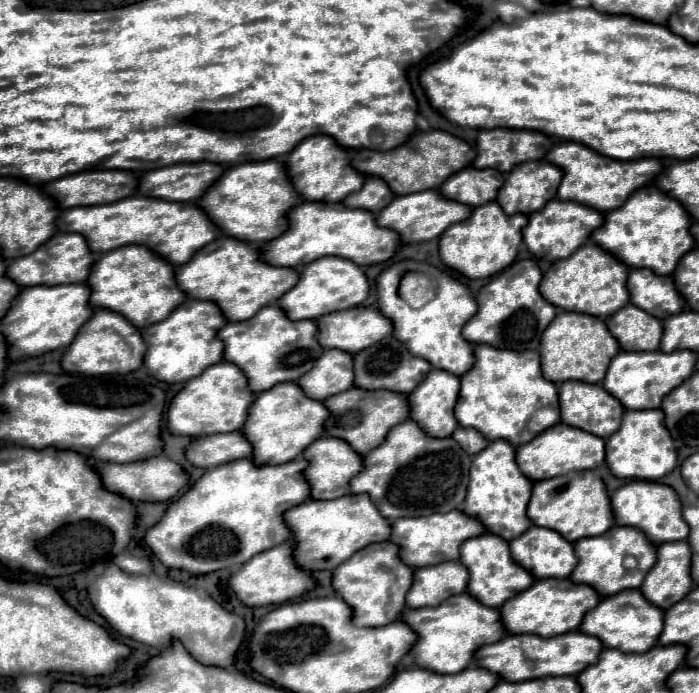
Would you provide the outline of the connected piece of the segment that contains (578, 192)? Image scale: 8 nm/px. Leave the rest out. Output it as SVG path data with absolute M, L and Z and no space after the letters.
M579 142L555 144L551 152L547 152L545 160L551 160L551 164L559 164L559 168L563 168L563 184L559 184L557 192L559 200L571 200L603 214L611 208L619 208L619 204L623 204L623 200L627 200L627 196L631 196L635 188L649 184L663 170L663 164L659 160L611 160Z

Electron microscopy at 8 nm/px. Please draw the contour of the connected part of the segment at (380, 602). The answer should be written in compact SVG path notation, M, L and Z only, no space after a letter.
M393 542L371 544L349 560L345 560L333 572L333 590L351 606L355 612L355 624L359 626L385 626L399 618L405 610L405 594L413 582L413 568L403 564Z

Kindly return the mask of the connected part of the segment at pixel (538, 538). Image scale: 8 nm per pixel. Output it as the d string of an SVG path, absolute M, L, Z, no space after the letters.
M531 526L511 540L509 548L513 560L535 580L569 578L577 564L573 544L549 528Z

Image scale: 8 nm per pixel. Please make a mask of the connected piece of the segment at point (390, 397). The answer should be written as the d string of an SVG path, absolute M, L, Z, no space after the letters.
M353 386L347 392L329 396L327 400L323 400L323 404L329 410L329 418L323 424L323 432L331 438L345 440L359 454L367 454L371 448L377 448L395 424L401 424L403 420L407 420L405 396L387 392L387 390L367 392Z

